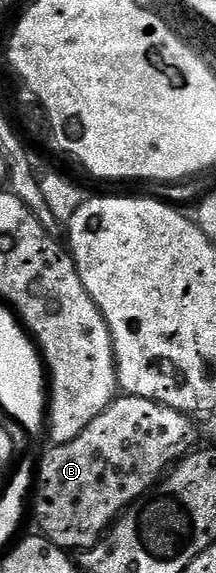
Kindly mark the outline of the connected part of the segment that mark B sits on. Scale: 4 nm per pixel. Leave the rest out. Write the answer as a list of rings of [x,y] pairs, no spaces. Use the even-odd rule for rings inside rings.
[[[116,395],[115,401],[104,412],[97,414],[97,418],[93,418],[93,422],[89,422],[89,426],[85,426],[77,438],[73,438],[73,442],[48,447],[39,468],[37,464],[33,500],[35,496],[38,531],[64,550],[94,548],[134,500],[140,500],[153,485],[163,479],[168,469],[196,447],[195,424],[191,420],[194,419],[188,413],[178,412],[149,398]]]

